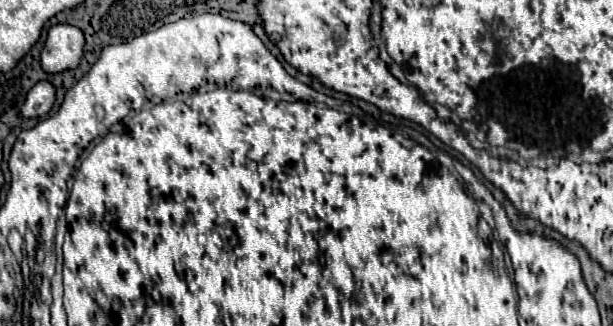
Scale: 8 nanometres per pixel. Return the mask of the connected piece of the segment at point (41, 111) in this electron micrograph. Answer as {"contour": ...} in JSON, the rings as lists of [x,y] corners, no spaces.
{"contour":[[[39,82],[35,84],[27,98],[25,98],[25,104],[19,112],[21,118],[41,118],[41,116],[47,116],[51,106],[55,102],[55,88],[47,82]]]}

